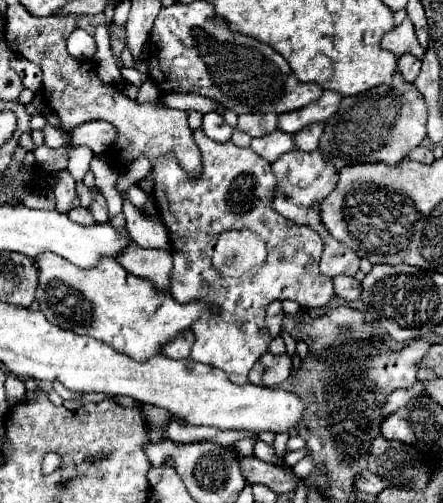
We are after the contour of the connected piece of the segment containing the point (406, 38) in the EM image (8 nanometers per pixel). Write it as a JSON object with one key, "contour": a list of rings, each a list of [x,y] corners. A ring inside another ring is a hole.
{"contour":[[[405,18],[399,26],[395,26],[393,30],[389,30],[381,38],[381,48],[393,52],[395,56],[411,52],[417,58],[423,58],[423,48],[419,44],[417,36],[415,36],[415,28],[413,28],[413,22],[409,18]]]}

